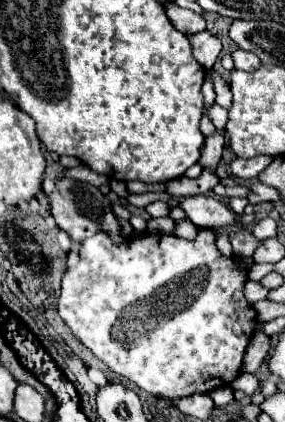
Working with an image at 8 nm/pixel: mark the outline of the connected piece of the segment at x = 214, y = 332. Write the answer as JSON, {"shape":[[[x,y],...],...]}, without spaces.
{"shape":[[[212,228],[200,230],[196,240],[184,240],[184,238],[166,236],[166,234],[142,234],[142,236],[126,238],[124,246],[112,244],[112,238],[106,232],[98,232],[96,236],[92,236],[92,238],[82,242],[80,262],[74,268],[66,270],[66,274],[62,278],[62,294],[60,294],[60,300],[58,300],[58,312],[60,312],[62,320],[70,326],[72,334],[86,348],[90,348],[90,352],[96,358],[106,362],[108,368],[114,374],[132,380],[138,388],[142,388],[142,390],[146,390],[146,392],[150,392],[154,396],[174,400],[174,398],[192,396],[196,392],[198,394],[206,394],[206,392],[212,392],[216,386],[228,386],[242,372],[242,358],[244,358],[248,342],[252,338],[254,326],[256,326],[256,312],[254,312],[254,308],[244,298],[244,284],[246,284],[246,280],[248,280],[246,274],[234,266],[234,258],[224,258],[218,252],[218,248],[216,248],[216,234],[214,234]]]}

